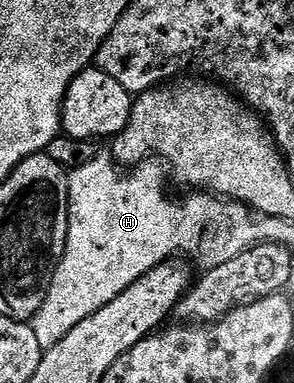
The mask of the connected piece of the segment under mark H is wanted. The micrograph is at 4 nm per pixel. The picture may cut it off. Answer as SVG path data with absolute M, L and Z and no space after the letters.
M97 156L69 173L66 248L42 308L30 319L43 350L58 344L74 324L82 324L98 308L106 308L114 296L122 296L134 280L179 255L179 250L198 245L203 238L200 254L208 268L226 264L226 260L234 260L234 256L242 256L255 246L277 241L277 219L257 214L241 203L229 201L228 210L223 210L215 197L196 196L200 198L179 206L168 195L164 174L166 178L165 167L156 160L139 162L127 170L108 156Z

